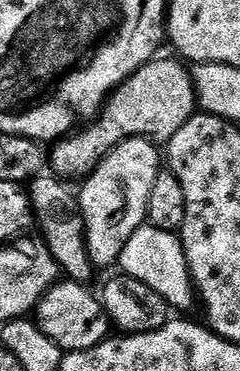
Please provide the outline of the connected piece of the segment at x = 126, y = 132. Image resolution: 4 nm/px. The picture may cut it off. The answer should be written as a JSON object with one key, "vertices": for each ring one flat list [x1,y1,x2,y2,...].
{"vertices":[[161,55,139,67,135,75,128,77,111,94,96,120,68,137,60,138,48,150,47,161,52,172,62,179,84,179,97,170,97,164,116,145,127,139,148,137,154,143,168,143,175,131,179,131,179,127,183,127,183,123,187,123,187,119,191,119,199,109,193,74,180,60,177,61]]}

